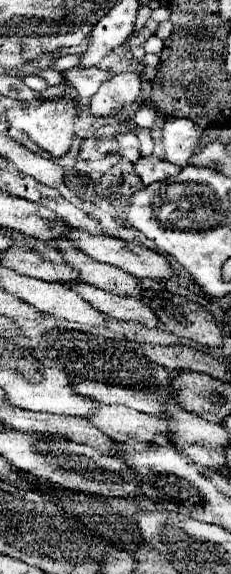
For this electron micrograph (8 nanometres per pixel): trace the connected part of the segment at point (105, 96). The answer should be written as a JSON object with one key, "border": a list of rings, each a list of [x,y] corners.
{"border":[[[118,73],[90,99],[88,107],[92,117],[106,119],[106,117],[120,117],[128,113],[128,107],[138,101],[142,81],[134,73]]]}

